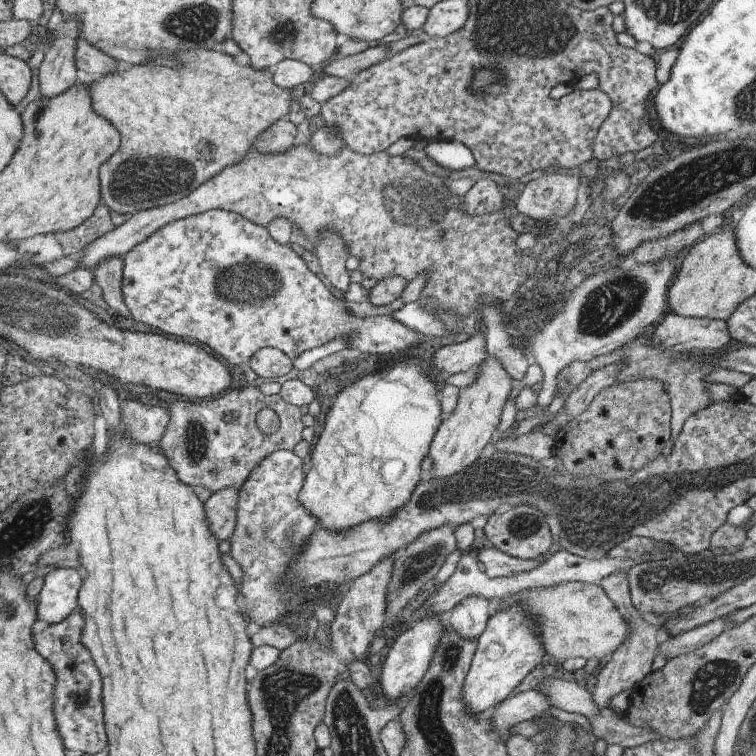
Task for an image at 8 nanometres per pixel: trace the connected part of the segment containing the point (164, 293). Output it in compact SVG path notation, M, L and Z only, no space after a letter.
M210 210L202 214L196 214L182 220L170 222L166 224L164 228L156 230L154 234L150 234L144 242L136 244L130 252L126 252L123 258L123 276L122 276L122 294L125 300L130 314L134 316L134 319L138 322L144 322L158 330L162 330L166 334L172 336L180 336L180 338L188 338L192 342L198 342L208 346L212 352L220 354L222 358L225 358L230 364L239 364L246 367L248 360L254 356L261 348L275 348L285 352L292 360L296 360L300 354L304 354L306 350L310 348L320 348L320 346L326 346L328 342L332 342L334 337L346 340L347 350L346 352L357 354L397 354L402 351L410 351L422 344L423 340L420 339L418 332L410 329L404 324L400 324L398 320L390 318L388 315L378 316L366 316L366 318L358 318L358 316L352 316L348 312L348 306L346 306L345 300L338 300L334 294L322 283L322 280L318 279L318 276L312 272L304 263L301 257L300 251L292 243L279 244L276 240L272 239L268 229L263 226L258 226L250 220L246 220L242 215L236 214L226 210Z

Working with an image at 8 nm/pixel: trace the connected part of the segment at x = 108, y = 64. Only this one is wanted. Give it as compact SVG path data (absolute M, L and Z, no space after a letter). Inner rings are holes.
M82 38L76 40L74 62L80 83L93 82L102 78L102 74L106 76L106 74L112 74L112 72L123 68L123 65L115 58L100 52L98 48Z

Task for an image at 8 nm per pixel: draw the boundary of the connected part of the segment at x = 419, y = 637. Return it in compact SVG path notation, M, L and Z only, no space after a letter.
M432 616L426 620L418 620L392 643L379 678L380 689L387 700L395 702L416 690L418 682L424 678L426 670L430 668L430 662L440 644L440 636L444 632L446 626L442 626L442 618Z

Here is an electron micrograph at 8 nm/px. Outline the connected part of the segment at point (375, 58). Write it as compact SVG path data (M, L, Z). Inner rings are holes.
M377 45L373 48L368 47L368 50L347 56L346 58L335 56L330 66L324 68L324 72L321 74L315 74L313 80L320 80L324 74L326 76L336 76L352 80L359 72L375 64L380 64L380 62L384 62L388 58L392 58L392 54L386 48L388 48L388 45Z

